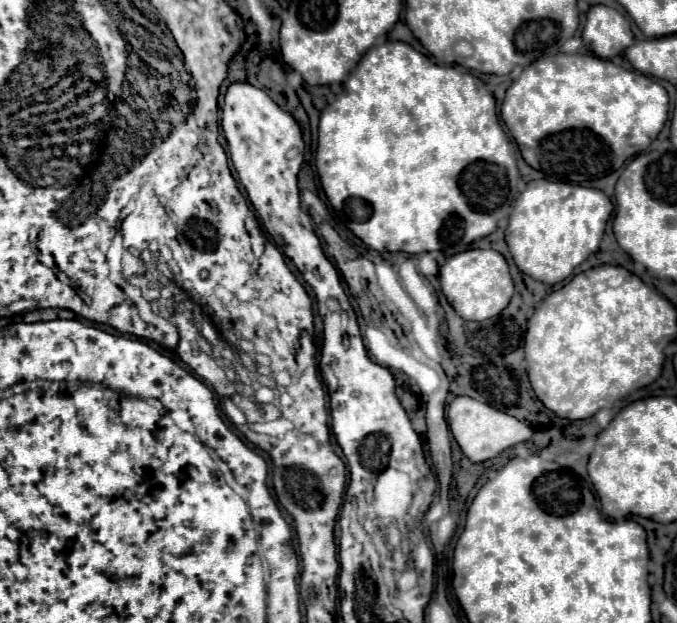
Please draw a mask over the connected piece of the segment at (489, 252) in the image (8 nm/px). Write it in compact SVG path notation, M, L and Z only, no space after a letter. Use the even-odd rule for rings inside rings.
M468 249L444 261L438 273L446 301L464 321L486 321L502 313L514 293L514 283L506 259L494 249Z

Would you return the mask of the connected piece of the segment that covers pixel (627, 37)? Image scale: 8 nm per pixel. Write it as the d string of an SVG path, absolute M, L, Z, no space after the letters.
M594 5L586 15L582 41L594 55L610 59L630 47L634 35L624 15L606 5Z

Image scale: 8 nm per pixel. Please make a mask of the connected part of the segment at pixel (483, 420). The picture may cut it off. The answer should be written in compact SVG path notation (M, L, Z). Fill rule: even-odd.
M454 397L452 403L448 405L448 413L446 415L448 415L450 431L452 431L454 439L458 441L462 453L474 463L482 463L482 461L494 459L504 449L508 449L512 445L518 445L518 443L524 443L524 441L528 441L532 437L532 429L526 423L518 421L512 415L506 415L506 413L494 409L488 403L476 401L472 397Z

